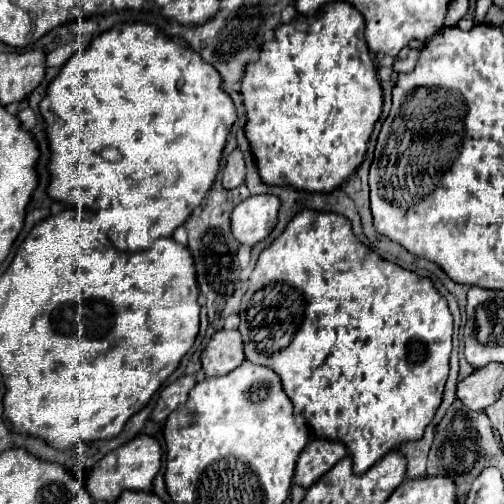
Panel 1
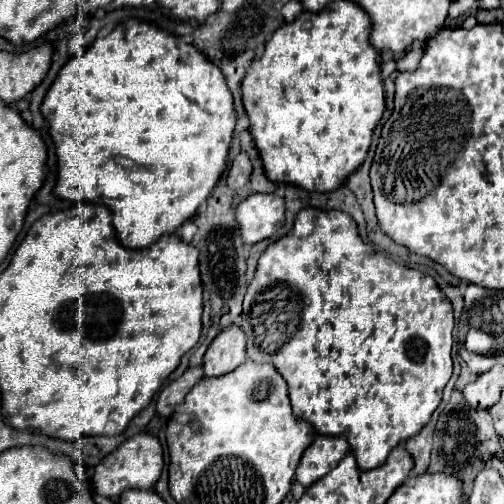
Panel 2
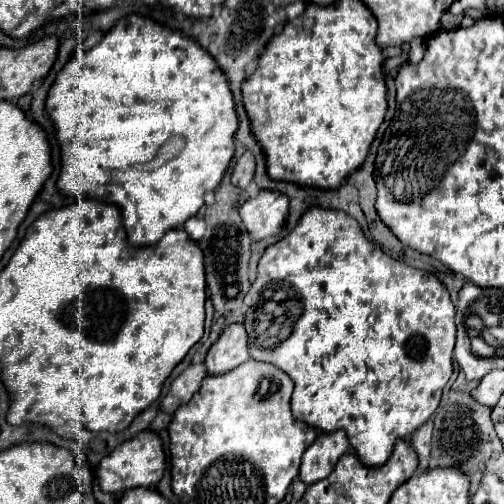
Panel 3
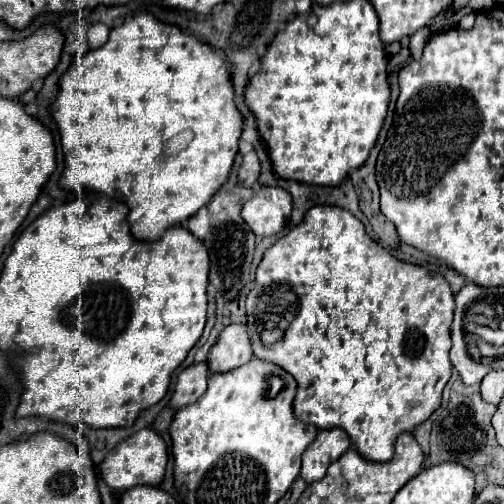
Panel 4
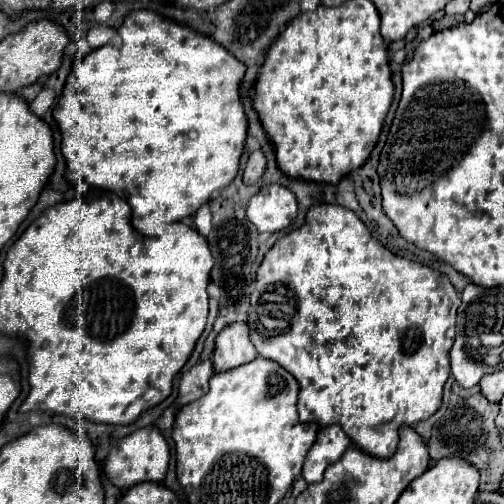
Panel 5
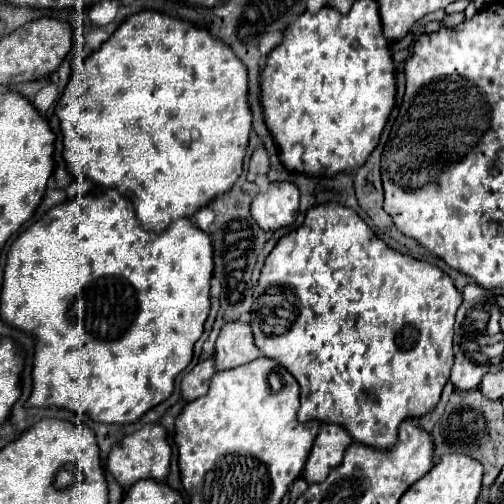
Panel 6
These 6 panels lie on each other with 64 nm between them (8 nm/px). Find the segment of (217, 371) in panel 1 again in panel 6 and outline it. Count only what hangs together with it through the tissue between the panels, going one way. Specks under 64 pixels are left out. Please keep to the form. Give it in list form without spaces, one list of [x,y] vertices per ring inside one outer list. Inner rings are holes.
[[[232,322],[220,330],[220,336],[216,340],[216,354],[214,354],[214,364],[218,370],[230,370],[248,364],[258,356],[260,350],[254,344],[250,324]]]

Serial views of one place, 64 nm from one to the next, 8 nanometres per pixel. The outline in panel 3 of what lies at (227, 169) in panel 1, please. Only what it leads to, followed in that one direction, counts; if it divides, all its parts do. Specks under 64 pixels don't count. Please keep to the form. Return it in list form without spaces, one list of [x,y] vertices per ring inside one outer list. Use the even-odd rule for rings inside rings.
[[[244,152],[232,168],[232,184],[238,188],[246,188],[254,178],[254,166],[254,156],[250,152]]]

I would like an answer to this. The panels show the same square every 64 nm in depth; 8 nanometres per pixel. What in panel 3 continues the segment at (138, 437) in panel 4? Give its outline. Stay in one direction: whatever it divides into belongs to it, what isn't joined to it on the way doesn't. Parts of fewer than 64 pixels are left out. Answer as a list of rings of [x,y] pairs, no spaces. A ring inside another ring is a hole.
[[[144,430],[138,436],[126,440],[118,448],[114,448],[106,458],[102,458],[102,462],[98,464],[96,476],[98,476],[98,484],[100,484],[102,492],[122,494],[124,490],[138,488],[138,486],[154,488],[164,474],[164,466],[166,466],[166,458],[164,458],[164,450],[162,450],[162,440],[158,438],[156,432]]]

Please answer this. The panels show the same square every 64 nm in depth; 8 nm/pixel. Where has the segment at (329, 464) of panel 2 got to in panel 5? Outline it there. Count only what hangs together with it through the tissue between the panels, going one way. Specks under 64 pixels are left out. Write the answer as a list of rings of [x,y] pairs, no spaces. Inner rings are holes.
[[[338,424],[320,428],[316,442],[312,444],[304,460],[304,468],[302,468],[304,480],[308,484],[320,482],[324,476],[324,470],[336,460],[340,460],[340,456],[348,446],[350,446],[350,438]]]

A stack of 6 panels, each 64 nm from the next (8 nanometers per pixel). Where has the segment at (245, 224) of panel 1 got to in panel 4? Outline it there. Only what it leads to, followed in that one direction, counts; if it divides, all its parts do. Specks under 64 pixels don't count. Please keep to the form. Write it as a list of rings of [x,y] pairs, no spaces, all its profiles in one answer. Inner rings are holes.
[[[262,186],[256,196],[252,196],[244,208],[242,218],[256,236],[278,234],[292,212],[292,196],[282,188]]]

